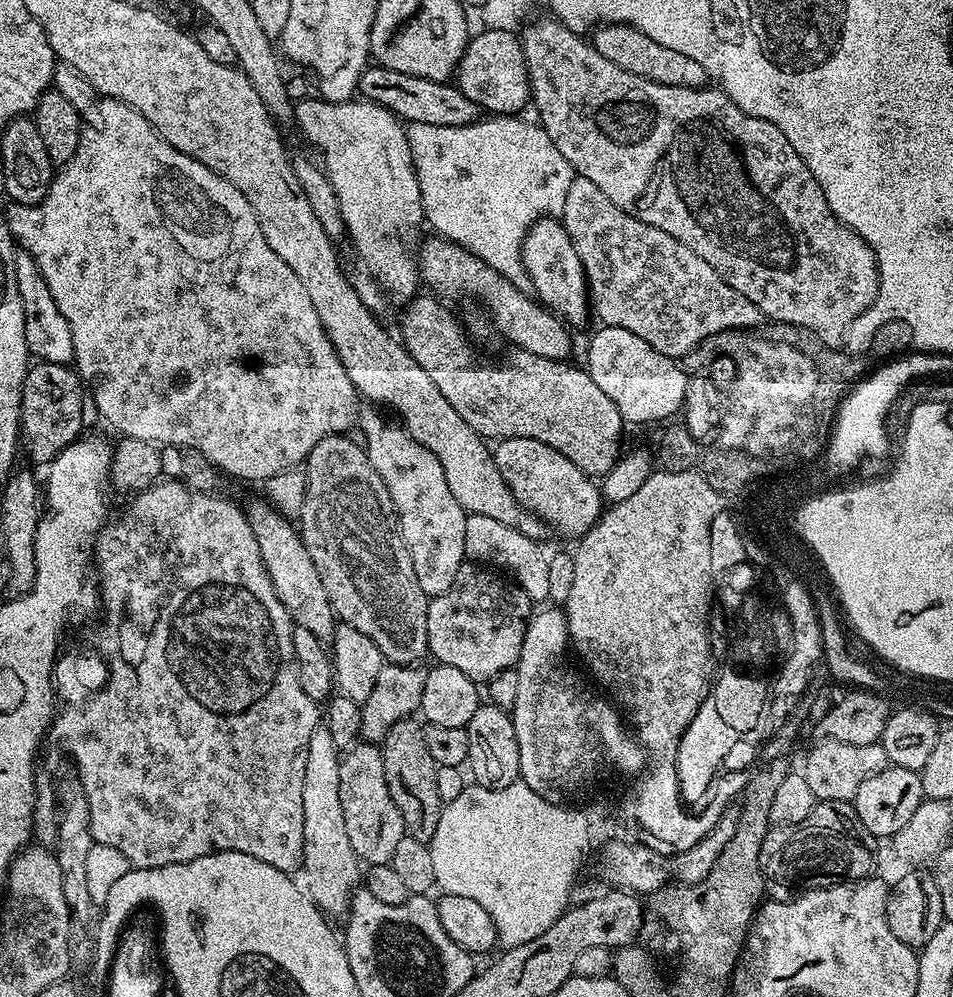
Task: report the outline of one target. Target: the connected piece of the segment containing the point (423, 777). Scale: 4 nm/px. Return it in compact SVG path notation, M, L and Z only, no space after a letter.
M414 718L396 722L384 735L380 748L383 754L386 784L390 787L394 804L398 806L399 813L402 814L407 833L418 841L429 843L434 830L437 829L438 818L441 817L444 803L441 794L438 793L439 765L436 765L430 755L430 750L427 750L423 725Z

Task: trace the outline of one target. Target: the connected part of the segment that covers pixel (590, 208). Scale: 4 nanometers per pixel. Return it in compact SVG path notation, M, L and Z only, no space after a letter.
M573 175L570 191L566 193L562 223L566 234L570 234L570 242L574 242L574 250L578 250L578 258L582 258L582 266L588 279L590 308L595 319L596 316L600 319L601 325L630 330L630 334L638 334L638 338L642 338L642 342L650 342L650 346L654 346L654 350L673 358L683 358L710 336L717 336L720 332L747 330L757 327L761 323L762 317L758 306L754 306L754 302L750 302L750 298L742 298L742 294L738 294L738 290L734 290L734 286L725 282L710 265L702 262L702 258L698 258L698 254L694 254L694 250L690 250L690 246L682 246L682 242L678 242L678 238L670 238L670 234L666 234L666 230L658 230L658 226L650 226L646 222L626 214L626 210L614 206L614 202L610 202L610 198L606 198L606 194L602 194L602 190L598 190L598 186L594 186L594 182L590 182L590 178Z

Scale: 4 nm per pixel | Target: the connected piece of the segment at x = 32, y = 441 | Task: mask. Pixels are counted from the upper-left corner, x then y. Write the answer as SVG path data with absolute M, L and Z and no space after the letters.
M36 362L24 379L20 394L20 440L33 465L47 466L66 446L81 439L86 389L75 369L66 364Z

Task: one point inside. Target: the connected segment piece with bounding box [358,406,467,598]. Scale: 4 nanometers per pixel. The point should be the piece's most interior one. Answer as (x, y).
(432, 522)

